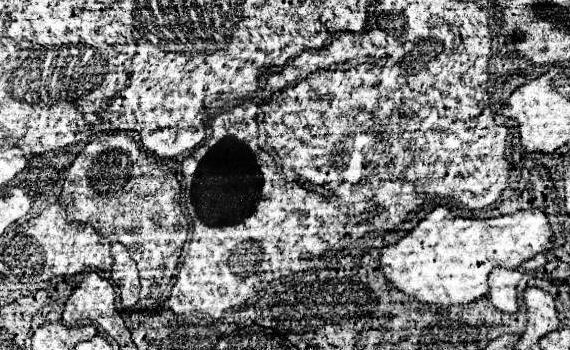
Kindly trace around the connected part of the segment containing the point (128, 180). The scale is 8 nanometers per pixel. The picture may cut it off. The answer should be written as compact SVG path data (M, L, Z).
M115 133L115 135L103 135L99 139L89 141L83 147L83 151L75 157L75 161L71 163L71 167L65 175L61 201L67 205L65 207L67 221L87 223L99 235L107 237L109 241L119 241L129 249L133 261L139 267L139 277L141 277L139 305L147 307L161 299L167 285L175 277L179 253L181 253L181 247L189 233L189 223L183 215L179 195L181 195L181 185L179 185L175 173L171 173L171 169L159 157L155 157L153 153L143 149L131 135Z

